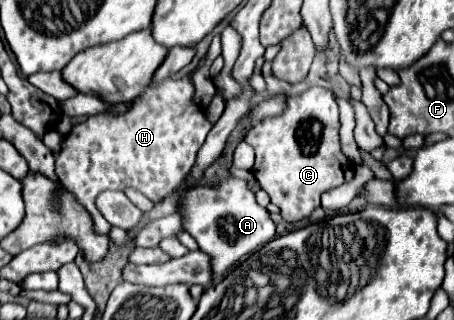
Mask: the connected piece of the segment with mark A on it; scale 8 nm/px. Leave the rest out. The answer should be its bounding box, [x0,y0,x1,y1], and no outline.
[180,178,276,282]

